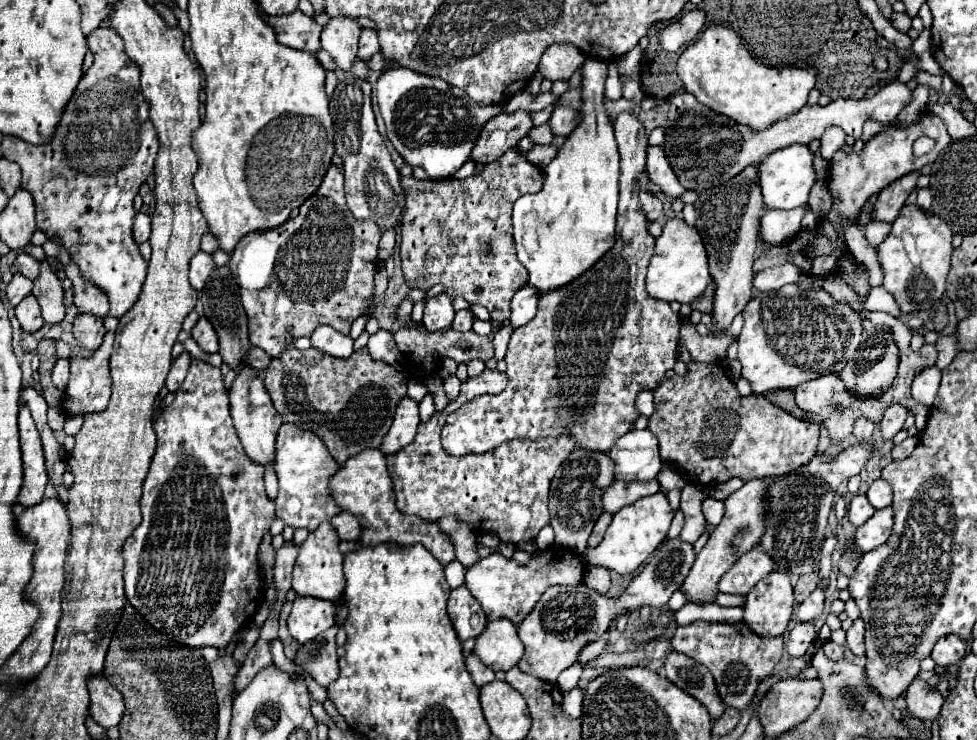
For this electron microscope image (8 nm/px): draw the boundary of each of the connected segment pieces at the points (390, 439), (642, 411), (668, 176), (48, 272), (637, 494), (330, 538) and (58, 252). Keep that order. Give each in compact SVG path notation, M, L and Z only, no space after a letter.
M408 395L400 399L398 407L396 407L396 415L392 421L392 427L388 431L388 435L382 441L382 453L394 453L400 447L406 447L408 443L412 443L414 435L416 435L416 427L420 423L420 415L418 415L418 403L414 399L410 399Z
M642 390L637 396L635 406L640 415L647 417L652 415L655 409L653 392Z
M650 145L648 147L648 159L646 159L646 173L652 183L656 183L666 195L680 197L686 189L678 183L672 167L668 165L662 147Z
M40 261L40 275L34 281L32 295L40 303L42 317L46 323L58 323L64 317L64 289L48 261Z
M614 481L602 493L602 511L616 513L622 507L634 503L636 499L652 495L652 493L658 493L658 491L660 491L658 483L624 483L624 481Z
M320 523L316 531L308 535L308 539L300 545L300 553L294 565L292 573L292 589L296 595L308 595L308 597L318 597L318 599L328 599L328 601L340 601L344 587L346 587L346 577L342 571L342 553L338 551L338 535L332 529L330 523Z
M46 239L46 243L42 245L42 249L44 249L46 257L58 257L62 265L66 265L66 263L70 261L70 257L68 257L66 249L64 249L64 247L60 247L60 245L56 245L56 243L54 243L54 241L50 241L50 239Z

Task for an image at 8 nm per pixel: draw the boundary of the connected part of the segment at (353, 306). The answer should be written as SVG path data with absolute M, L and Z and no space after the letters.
M330 165L318 191L300 205L300 213L280 227L252 231L244 235L232 251L230 269L240 287L240 299L248 315L248 339L264 349L270 357L278 357L286 345L298 337L310 337L318 325L332 325L340 333L348 333L356 317L366 311L366 299L374 291L374 273L378 257L380 229L372 221L358 221L350 213L344 197L344 175L340 167Z

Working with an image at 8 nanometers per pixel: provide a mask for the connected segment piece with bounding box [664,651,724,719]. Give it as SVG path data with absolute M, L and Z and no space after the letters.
M670 651L666 655L664 661L664 675L682 691L686 691L688 695L696 697L710 713L712 719L718 719L724 711L724 703L716 691L712 673L696 663L694 659L678 653L678 651Z

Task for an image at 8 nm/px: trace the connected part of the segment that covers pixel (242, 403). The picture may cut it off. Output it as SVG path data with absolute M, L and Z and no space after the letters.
M242 367L240 373L236 375L232 389L230 389L230 415L236 427L236 433L242 441L242 447L246 455L262 465L268 465L274 461L274 443L276 443L276 433L282 425L280 415L276 413L272 399L264 387L264 381L254 367Z

